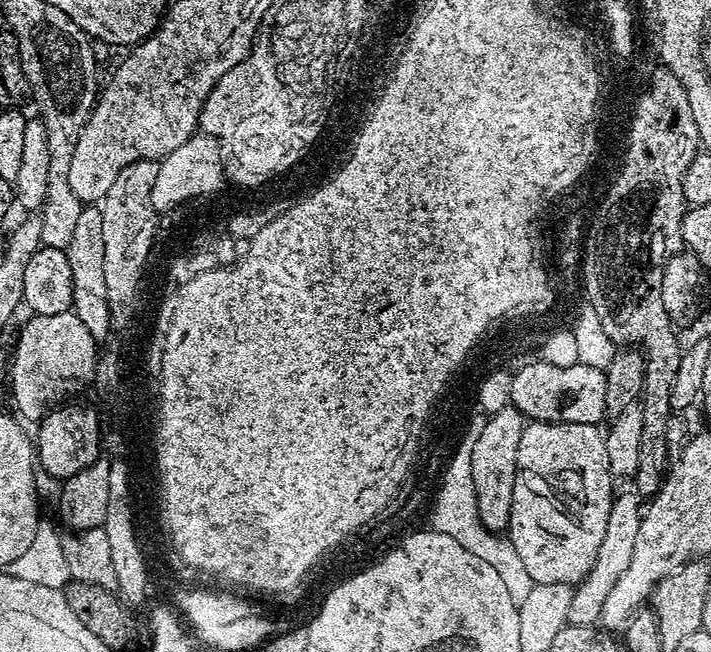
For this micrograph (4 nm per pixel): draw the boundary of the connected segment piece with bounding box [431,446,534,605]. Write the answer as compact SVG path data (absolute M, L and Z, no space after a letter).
M465 446L456 456L456 461L449 461L447 473L447 483L444 486L443 495L440 496L439 508L437 508L436 521L431 527L442 534L450 534L458 546L466 546L470 554L478 554L482 562L490 562L494 570L502 577L502 582L506 586L506 591L510 598L514 598L516 605L522 603L529 596L534 581L530 578L530 573L526 571L526 566L522 563L522 558L518 550L514 550L512 541L507 538L494 538L494 534L488 527L480 521L478 506L476 505L476 491L474 490L474 478L470 470L471 447Z

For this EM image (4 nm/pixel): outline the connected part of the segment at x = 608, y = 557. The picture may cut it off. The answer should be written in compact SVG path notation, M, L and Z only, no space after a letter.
M635 489L620 491L613 497L610 514L607 515L606 531L598 548L594 566L573 589L566 621L568 624L593 625L601 614L604 602L614 582L626 570L633 551L633 541L638 531L642 513L642 498Z

